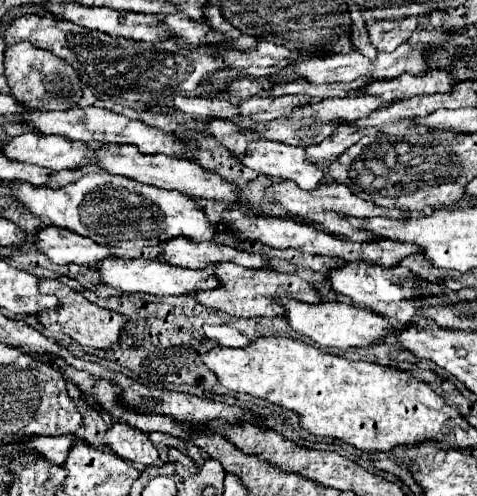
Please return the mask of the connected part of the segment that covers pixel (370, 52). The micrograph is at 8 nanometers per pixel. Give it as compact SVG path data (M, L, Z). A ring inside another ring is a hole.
M351 16L353 20L353 34L351 34L351 40L353 40L353 46L355 50L363 52L363 56L367 56L369 60L373 60L377 56L377 50L371 46L369 38L367 38L367 30L365 30L365 20L361 16Z

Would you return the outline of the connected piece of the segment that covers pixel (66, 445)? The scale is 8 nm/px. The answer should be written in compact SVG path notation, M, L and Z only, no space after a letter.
M73 434L71 436L35 436L29 442L29 448L47 456L55 464L63 464L63 460L67 460L69 450L75 440L81 440L81 438L73 436Z

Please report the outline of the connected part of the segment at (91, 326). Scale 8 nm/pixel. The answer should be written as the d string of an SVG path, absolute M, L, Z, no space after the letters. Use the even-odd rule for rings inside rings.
M61 286L55 294L59 298L59 304L55 308L51 308L51 310L39 312L39 322L47 330L67 334L75 342L79 342L81 346L89 346L89 348L111 348L119 340L119 336L123 332L123 326L127 324L127 316L125 314L101 308L101 306L89 302L81 292L65 288L65 286Z

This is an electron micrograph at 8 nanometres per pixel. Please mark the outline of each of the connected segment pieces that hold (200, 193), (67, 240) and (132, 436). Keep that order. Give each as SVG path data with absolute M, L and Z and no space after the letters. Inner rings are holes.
M101 144L95 150L95 162L101 170L109 174L121 174L127 178L133 178L143 184L153 184L157 188L165 190L179 190L187 196L195 198L215 198L215 200L235 200L235 186L223 180L221 176L203 170L195 160L175 160L175 156L163 156L163 154L143 154L135 150L129 144Z
M43 226L37 230L35 246L41 254L45 254L55 264L87 264L95 268L99 260L113 256L105 246L87 240L75 232L67 232L55 226Z
M115 422L105 436L105 444L123 460L131 460L135 464L155 464L159 460L157 448L147 438L147 434L131 428L129 424Z

